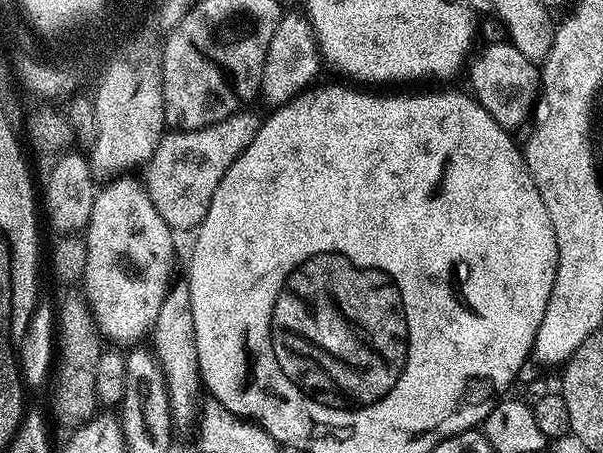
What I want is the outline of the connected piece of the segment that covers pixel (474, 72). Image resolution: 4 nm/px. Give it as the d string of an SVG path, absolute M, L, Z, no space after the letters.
M506 40L501 43L491 43L484 47L481 55L474 57L468 63L467 75L473 85L472 93L477 103L494 118L503 129L513 132L516 126L530 121L533 108L539 93L538 63L527 60L519 48Z

